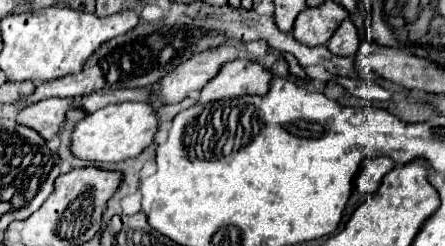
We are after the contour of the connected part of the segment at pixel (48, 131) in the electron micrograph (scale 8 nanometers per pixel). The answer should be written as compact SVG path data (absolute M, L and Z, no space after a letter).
M48 98L40 100L38 104L30 104L22 108L16 116L16 122L22 126L28 126L36 130L44 140L50 140L52 136L58 134L64 114L72 106L72 98Z

